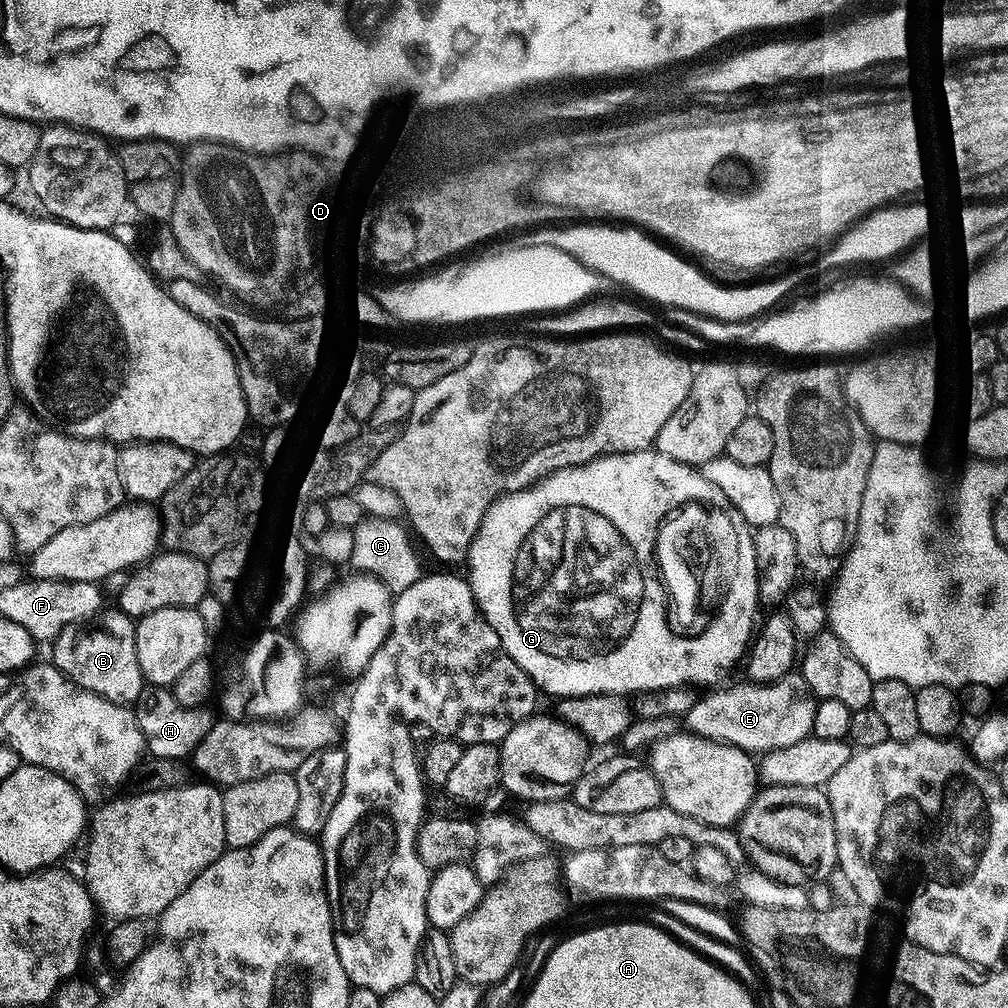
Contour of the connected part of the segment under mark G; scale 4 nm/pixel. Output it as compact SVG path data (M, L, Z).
M645 450L642 452L627 452L626 454L614 454L613 456L599 456L597 460L592 460L588 464L579 464L573 468L563 468L553 472L550 476L536 481L530 488L524 488L520 492L510 492L506 496L501 496L495 500L486 510L486 514L480 523L478 534L472 540L472 545L466 557L468 572L466 579L472 588L472 593L476 599L476 604L480 608L481 614L494 626L494 634L502 642L506 654L526 670L526 674L536 684L541 693L549 692L553 698L563 698L571 696L586 695L620 695L639 694L641 692L653 692L654 690L664 690L665 688L681 688L683 686L701 686L712 681L723 668L734 663L736 659L743 657L749 651L750 641L754 632L748 627L752 624L756 612L750 605L744 604L739 608L739 601L745 594L755 593L756 578L750 575L742 585L742 589L737 589L733 593L733 600L726 603L724 612L720 618L704 633L700 640L691 640L690 637L676 637L670 632L668 625L669 605L666 603L666 589L661 581L660 573L656 566L656 535L658 526L662 518L670 510L682 503L690 503L694 498L720 498L722 490L714 486L704 477L703 471L699 467L682 462L674 462L674 458L666 458L666 454L655 450Z

